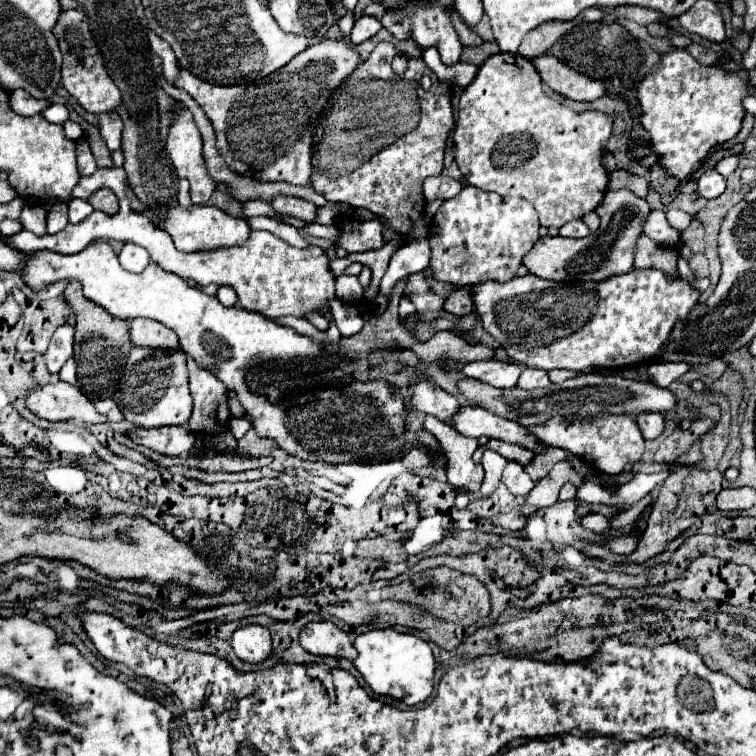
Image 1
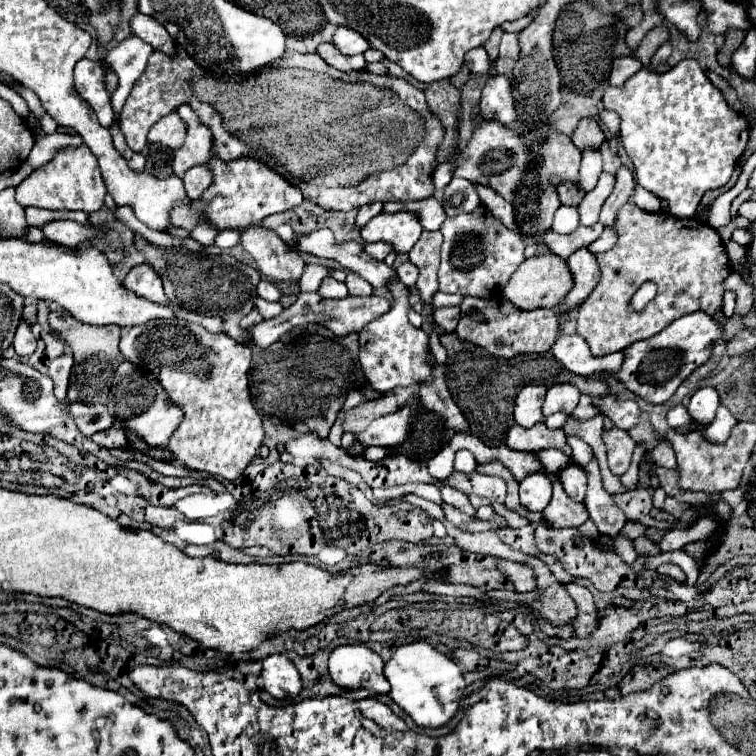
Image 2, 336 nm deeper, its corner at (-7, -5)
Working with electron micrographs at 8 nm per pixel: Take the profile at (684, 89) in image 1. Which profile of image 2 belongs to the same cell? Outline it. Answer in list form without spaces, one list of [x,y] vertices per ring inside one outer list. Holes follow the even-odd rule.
[[[684,59],[666,73],[640,69],[620,87],[608,87],[604,105],[614,109],[622,119],[622,145],[636,169],[636,183],[660,199],[668,199],[670,215],[684,219],[692,217],[706,191],[724,187],[746,149],[750,123],[742,113],[732,111],[722,93],[710,83],[698,61]]]

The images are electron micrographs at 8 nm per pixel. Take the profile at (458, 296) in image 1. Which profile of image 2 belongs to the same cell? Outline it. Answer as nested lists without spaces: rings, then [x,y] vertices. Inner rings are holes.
[[[444,307],[444,309],[436,309],[434,311],[434,319],[436,323],[446,331],[446,333],[452,333],[458,325],[458,307]]]

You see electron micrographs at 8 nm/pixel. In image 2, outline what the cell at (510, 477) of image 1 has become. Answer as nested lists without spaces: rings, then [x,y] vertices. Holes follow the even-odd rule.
[[[532,473],[520,483],[520,503],[528,511],[544,511],[552,497],[552,483],[544,473]]]

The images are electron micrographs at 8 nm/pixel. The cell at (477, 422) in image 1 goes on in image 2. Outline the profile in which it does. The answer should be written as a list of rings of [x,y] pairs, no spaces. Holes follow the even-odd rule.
[[[402,407],[396,413],[374,419],[362,433],[356,433],[356,441],[364,447],[370,445],[396,447],[408,437],[410,425],[412,425],[412,413],[408,407]]]

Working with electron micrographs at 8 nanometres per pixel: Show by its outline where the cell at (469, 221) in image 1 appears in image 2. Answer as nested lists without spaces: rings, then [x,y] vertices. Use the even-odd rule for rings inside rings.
[[[478,207],[472,213],[460,213],[456,217],[446,217],[442,223],[442,263],[438,271],[440,291],[474,295],[490,299],[500,295],[510,275],[524,261],[524,239],[518,233],[506,229],[500,219],[494,219],[486,207]]]

